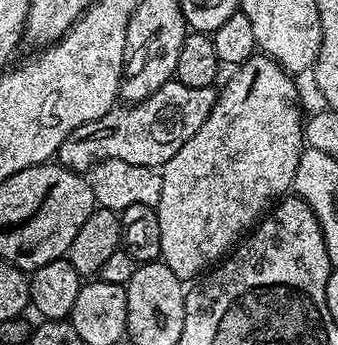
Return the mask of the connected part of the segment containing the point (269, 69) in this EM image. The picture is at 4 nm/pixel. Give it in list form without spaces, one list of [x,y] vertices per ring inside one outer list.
[[[261,53],[243,62],[233,74],[236,75],[225,84],[224,90],[222,86],[217,93],[206,124],[202,124],[202,128],[198,128],[198,132],[194,132],[194,136],[190,136],[162,167],[162,196],[155,206],[162,228],[160,258],[181,280],[195,279],[215,267],[241,241],[245,231],[255,227],[265,211],[292,190],[300,153],[306,149],[300,98],[292,83],[295,82],[293,75]]]

